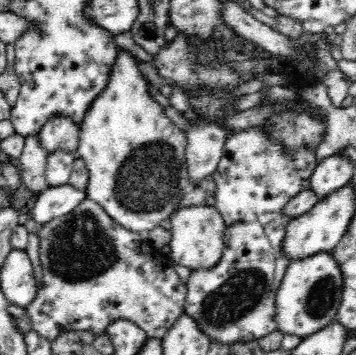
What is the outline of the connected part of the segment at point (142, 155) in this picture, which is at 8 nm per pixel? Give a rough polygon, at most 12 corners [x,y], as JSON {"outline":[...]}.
{"outline":[[119,52],[79,126],[86,198],[142,233],[194,190],[187,134]]}

